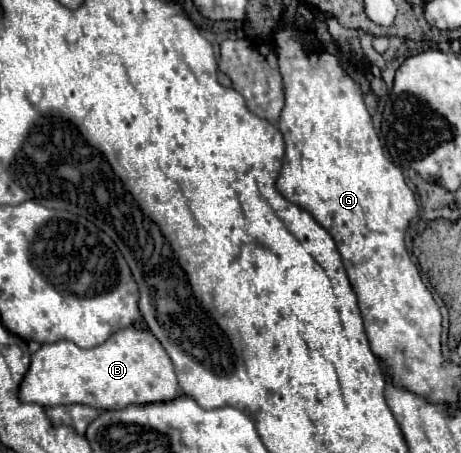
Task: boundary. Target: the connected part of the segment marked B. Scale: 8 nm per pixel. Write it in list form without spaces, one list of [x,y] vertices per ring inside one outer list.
[[[126,327],[94,349],[80,349],[72,341],[40,345],[20,383],[18,399],[40,407],[82,403],[106,411],[122,409],[132,403],[170,401],[178,393],[180,387],[174,365],[160,341],[146,329]]]

